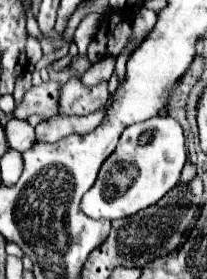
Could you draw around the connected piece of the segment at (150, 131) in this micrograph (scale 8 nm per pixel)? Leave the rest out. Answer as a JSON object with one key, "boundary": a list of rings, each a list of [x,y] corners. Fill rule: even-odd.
{"boundary":[[[158,115],[152,117],[150,121],[134,123],[122,133],[122,141],[118,149],[108,159],[114,163],[106,163],[106,161],[102,163],[96,185],[82,197],[82,211],[94,219],[114,221],[120,217],[130,217],[146,209],[148,205],[154,205],[158,199],[164,197],[164,193],[168,193],[180,181],[180,173],[186,163],[186,143],[184,143],[182,127],[176,119],[168,115]],[[128,149],[140,149],[142,155],[140,151],[128,151]],[[126,163],[130,163],[130,169],[134,169],[138,175],[124,189],[124,179],[120,179],[122,177],[120,167],[124,167]]]}

